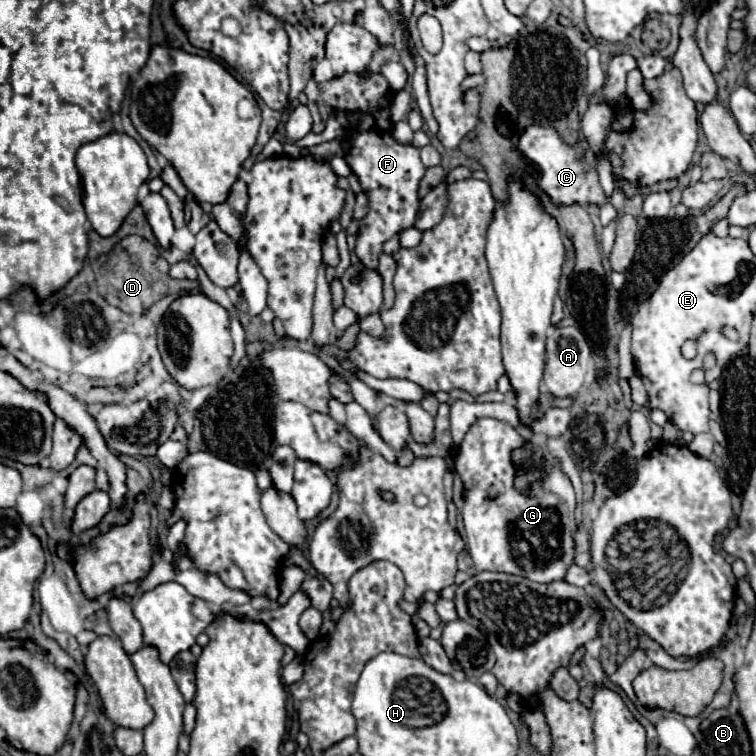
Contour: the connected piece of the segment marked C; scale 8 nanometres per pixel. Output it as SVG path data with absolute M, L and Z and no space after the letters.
M529 127L521 139L519 139L519 151L527 157L527 161L537 169L539 173L539 187L559 205L567 203L595 203L603 205L607 201L599 179L595 171L595 155L589 151L589 147L581 141L577 147L565 145L555 129L549 127Z

